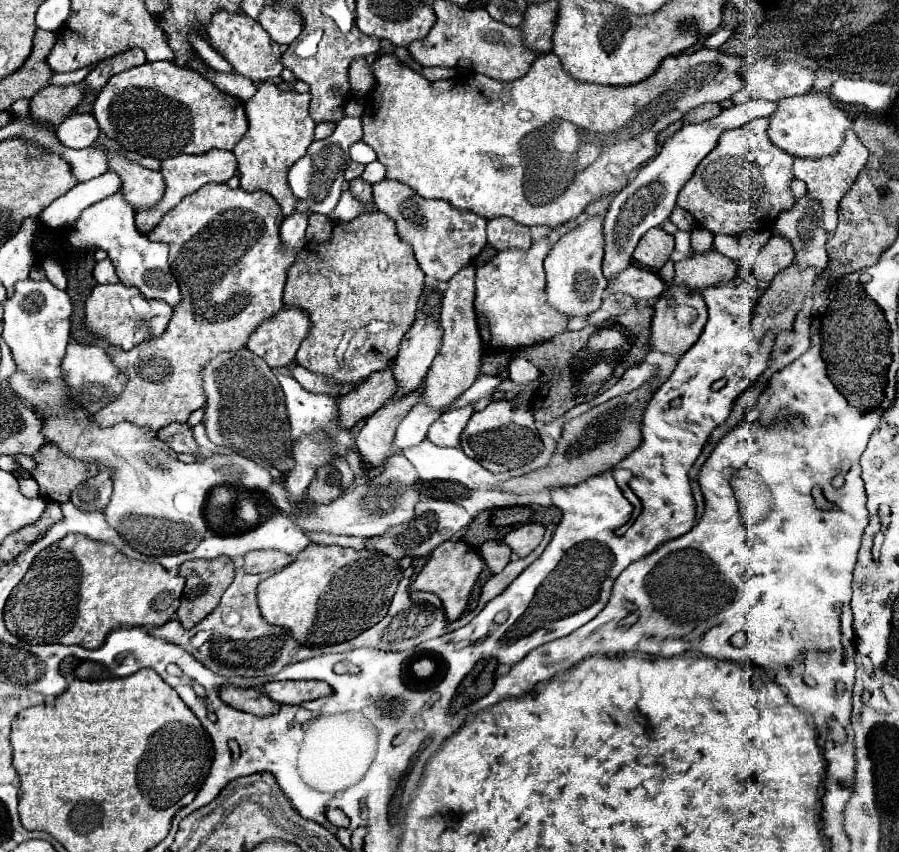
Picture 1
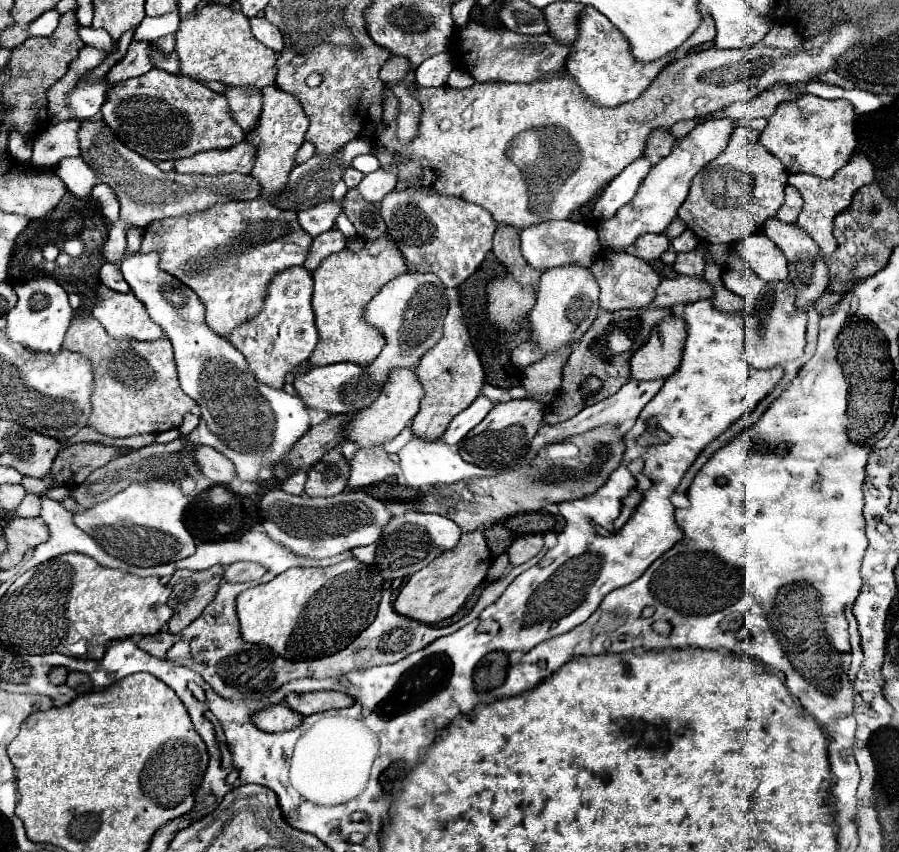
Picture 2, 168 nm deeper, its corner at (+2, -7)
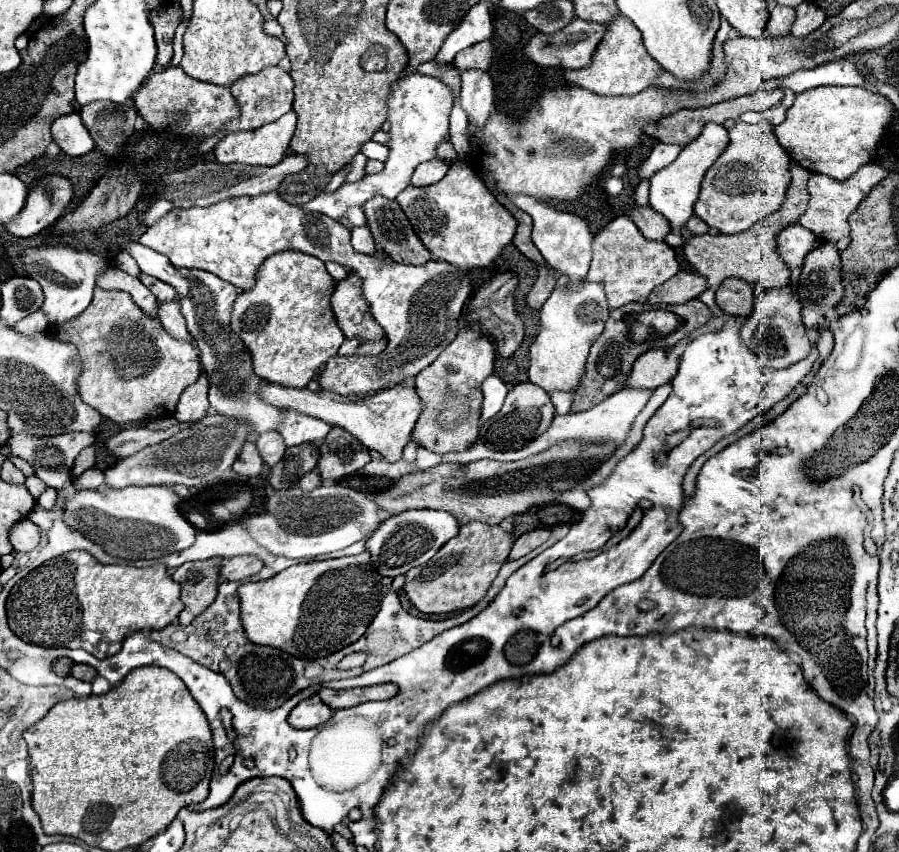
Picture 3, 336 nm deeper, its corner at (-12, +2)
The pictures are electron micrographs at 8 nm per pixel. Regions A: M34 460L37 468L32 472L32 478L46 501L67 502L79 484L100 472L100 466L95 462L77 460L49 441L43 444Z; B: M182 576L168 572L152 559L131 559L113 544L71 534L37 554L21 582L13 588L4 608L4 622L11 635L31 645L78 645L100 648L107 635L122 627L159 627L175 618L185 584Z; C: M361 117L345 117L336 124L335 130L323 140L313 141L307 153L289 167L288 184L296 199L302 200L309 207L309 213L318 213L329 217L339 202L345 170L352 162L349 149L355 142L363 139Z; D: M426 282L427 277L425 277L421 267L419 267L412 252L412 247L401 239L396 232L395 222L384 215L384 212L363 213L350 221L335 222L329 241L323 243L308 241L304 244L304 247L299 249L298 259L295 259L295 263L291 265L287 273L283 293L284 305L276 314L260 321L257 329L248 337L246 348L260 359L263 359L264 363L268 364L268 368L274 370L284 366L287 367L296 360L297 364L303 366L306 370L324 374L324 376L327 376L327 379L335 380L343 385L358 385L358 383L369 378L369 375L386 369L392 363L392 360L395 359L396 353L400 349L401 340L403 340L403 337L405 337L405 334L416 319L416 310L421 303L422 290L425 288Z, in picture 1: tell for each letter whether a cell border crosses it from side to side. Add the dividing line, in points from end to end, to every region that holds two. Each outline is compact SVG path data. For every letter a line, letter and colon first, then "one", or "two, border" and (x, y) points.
A: one
B: one
C: one
D: two, border (284, 305), (297, 304), (310, 319), (308, 334), (297, 348), (296, 359)

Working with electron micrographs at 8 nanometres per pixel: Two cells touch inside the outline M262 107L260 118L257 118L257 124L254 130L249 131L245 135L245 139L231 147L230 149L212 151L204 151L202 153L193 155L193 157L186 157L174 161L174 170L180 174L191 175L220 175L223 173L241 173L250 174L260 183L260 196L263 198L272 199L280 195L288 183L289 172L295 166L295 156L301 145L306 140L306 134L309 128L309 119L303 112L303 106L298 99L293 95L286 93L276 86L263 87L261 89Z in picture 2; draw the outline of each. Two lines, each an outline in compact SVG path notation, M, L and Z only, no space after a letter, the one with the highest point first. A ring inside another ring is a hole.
M276 86L263 87L261 97L260 118L257 118L254 130L249 131L244 140L254 145L257 151L250 175L260 183L260 196L272 199L280 195L288 183L289 172L295 166L296 153L306 140L309 119L298 99Z
M243 140L230 149L204 151L174 161L174 170L180 174L220 175L223 173L250 174L257 154L254 145Z

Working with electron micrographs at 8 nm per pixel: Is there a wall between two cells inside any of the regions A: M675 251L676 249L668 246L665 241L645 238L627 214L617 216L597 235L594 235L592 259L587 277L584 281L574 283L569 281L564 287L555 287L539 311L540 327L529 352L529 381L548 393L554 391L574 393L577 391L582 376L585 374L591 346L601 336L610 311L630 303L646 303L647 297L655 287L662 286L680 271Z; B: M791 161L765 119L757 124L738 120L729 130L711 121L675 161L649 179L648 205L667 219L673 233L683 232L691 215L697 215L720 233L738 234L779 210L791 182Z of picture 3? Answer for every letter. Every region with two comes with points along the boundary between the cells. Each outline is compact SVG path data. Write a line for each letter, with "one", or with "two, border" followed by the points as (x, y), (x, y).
A: two, border (584, 281), (596, 281), (603, 286), (606, 304), (610, 310)
B: two, border (728, 130), (728, 143), (705, 171), (700, 182), (699, 193), (693, 206), (694, 214)

